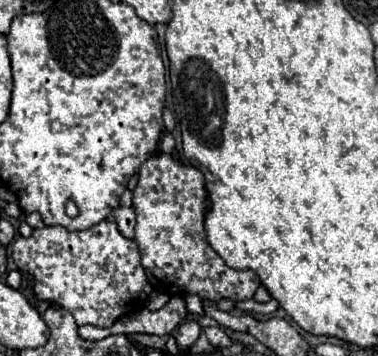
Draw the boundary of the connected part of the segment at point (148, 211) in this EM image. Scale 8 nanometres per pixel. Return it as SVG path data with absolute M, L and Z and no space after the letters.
M156 152L140 166L140 180L134 190L132 208L136 212L136 238L142 266L154 290L180 296L198 294L214 302L230 298L234 302L248 300L260 286L260 278L252 270L230 268L208 244L204 234L204 214L208 208L204 176L194 166L182 166L170 154Z

